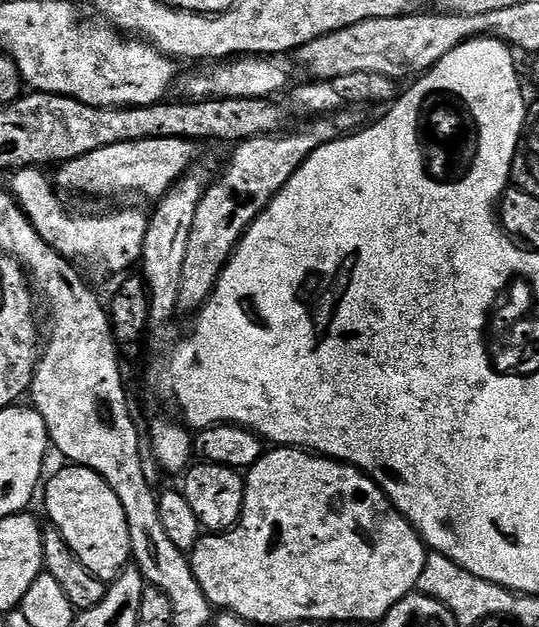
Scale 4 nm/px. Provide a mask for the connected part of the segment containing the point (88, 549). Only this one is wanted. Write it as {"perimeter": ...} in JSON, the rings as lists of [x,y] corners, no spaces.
{"perimeter":[[[65,466],[46,484],[46,512],[50,515],[49,523],[57,528],[58,533],[68,542],[68,546],[74,551],[74,556],[87,570],[98,580],[115,580],[120,573],[126,571],[131,563],[130,539],[128,538],[128,518],[124,518],[124,506],[120,506],[120,498],[112,494],[112,486],[87,468],[77,466]]]}

